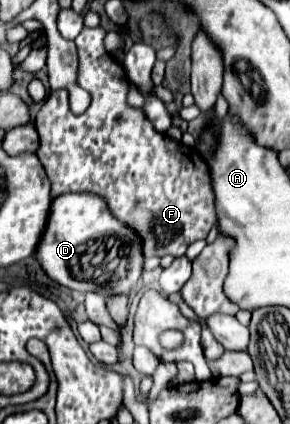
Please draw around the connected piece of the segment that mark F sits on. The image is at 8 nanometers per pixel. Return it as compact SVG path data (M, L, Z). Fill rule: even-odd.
M83 27L75 39L79 51L77 81L91 95L91 105L83 115L73 115L69 109L69 93L65 89L51 91L35 117L35 129L41 143L37 157L51 181L51 197L59 197L63 193L101 195L109 211L113 211L119 221L125 221L125 227L129 227L141 239L145 257L183 257L187 247L199 239L207 239L211 227L215 225L215 195L209 167L197 149L183 149L177 141L157 133L143 111L127 105L129 83L121 63L103 47L105 33L107 31L103 27Z

